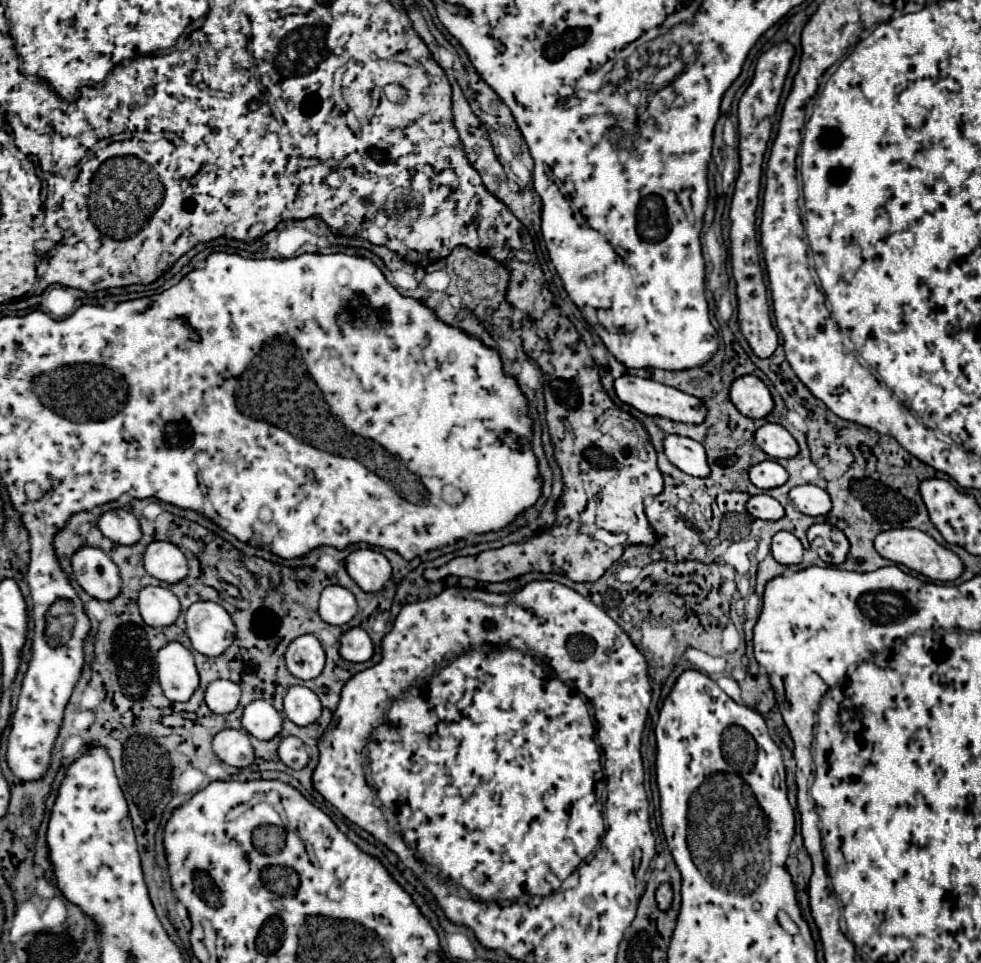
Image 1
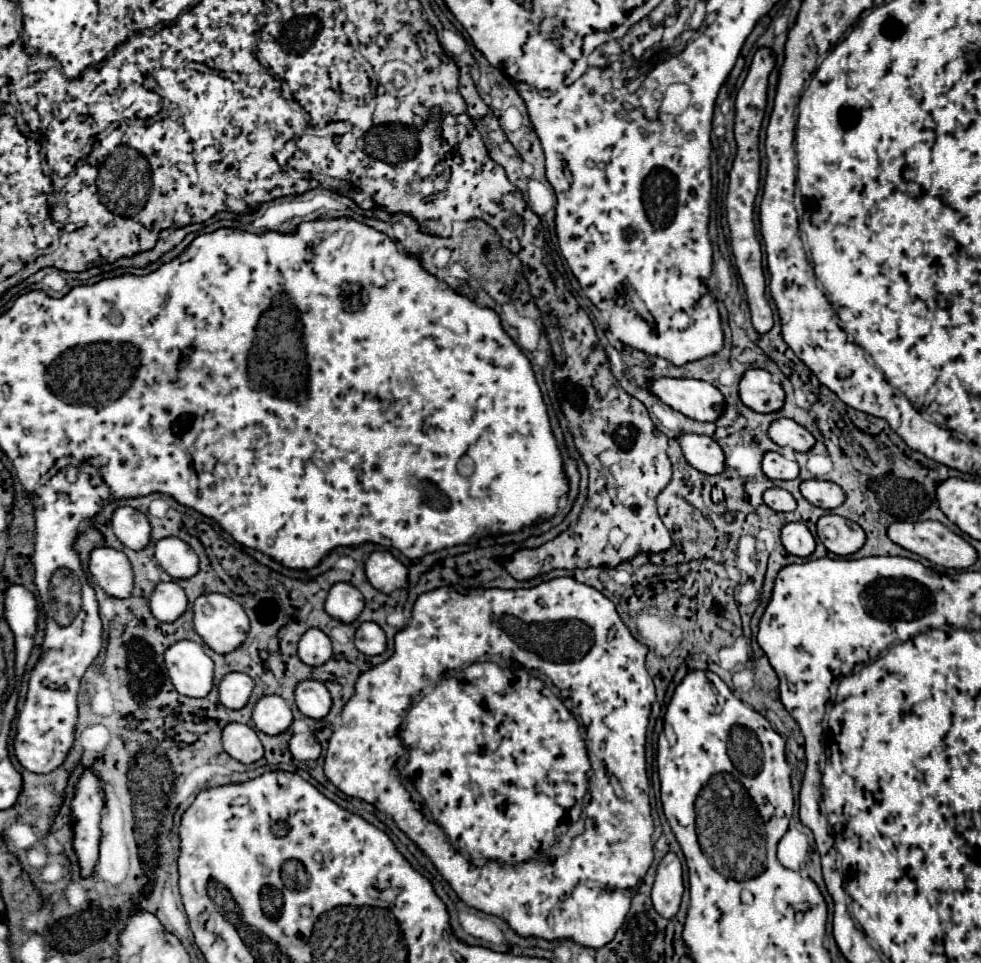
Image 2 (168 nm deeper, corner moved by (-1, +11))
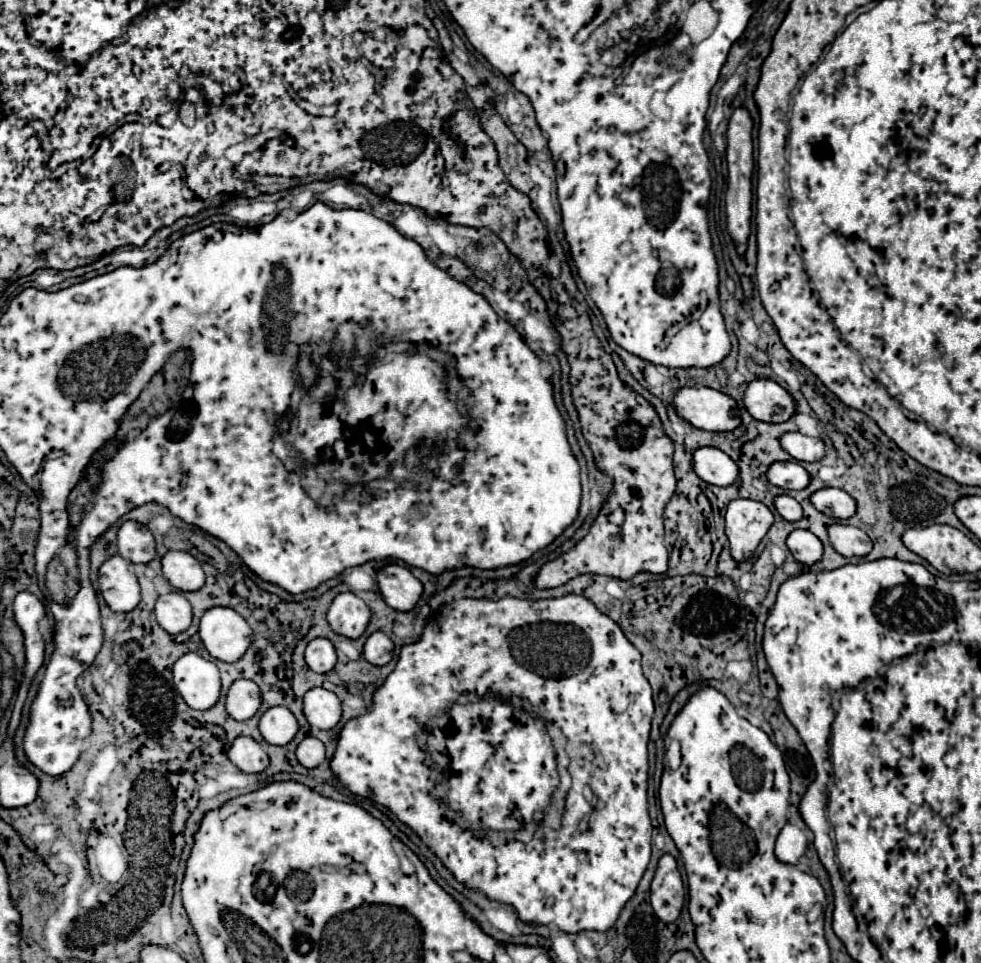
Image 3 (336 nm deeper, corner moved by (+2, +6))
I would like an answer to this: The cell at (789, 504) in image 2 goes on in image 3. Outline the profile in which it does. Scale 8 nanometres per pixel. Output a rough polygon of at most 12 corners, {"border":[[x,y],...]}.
{"border":[[787,495],[775,497],[775,509],[787,521],[799,521],[801,505]]}

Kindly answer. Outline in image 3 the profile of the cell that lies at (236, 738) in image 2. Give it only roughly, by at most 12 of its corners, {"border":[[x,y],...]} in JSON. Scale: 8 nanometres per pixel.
{"border":[[237,737],[227,757],[243,773],[261,773],[267,753],[251,737]]}

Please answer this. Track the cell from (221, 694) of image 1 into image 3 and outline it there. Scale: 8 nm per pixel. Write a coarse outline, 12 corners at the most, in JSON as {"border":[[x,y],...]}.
{"border":[[237,679],[227,691],[227,713],[245,721],[261,705],[259,687]]}

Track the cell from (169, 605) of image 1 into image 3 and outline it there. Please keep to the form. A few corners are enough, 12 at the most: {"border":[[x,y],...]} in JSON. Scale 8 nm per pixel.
{"border":[[181,593],[159,595],[155,617],[167,633],[191,625],[191,605]]}

